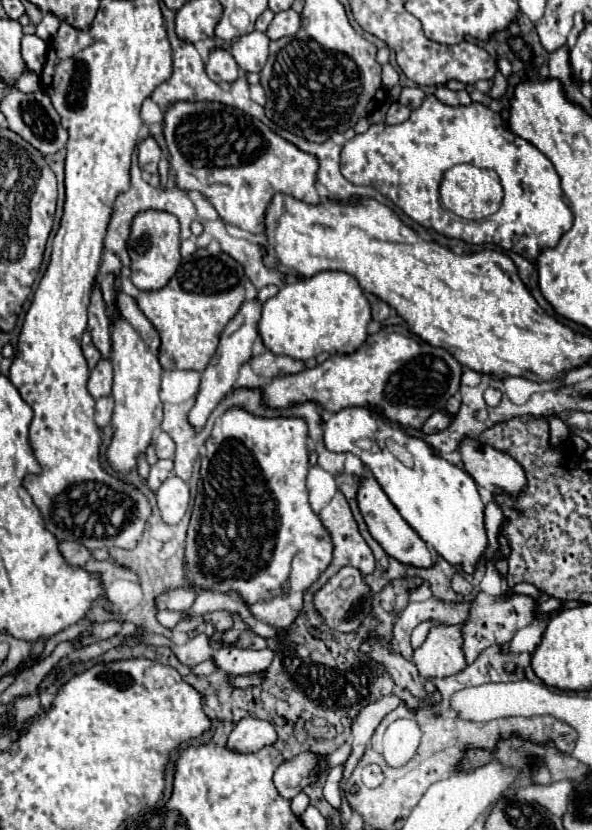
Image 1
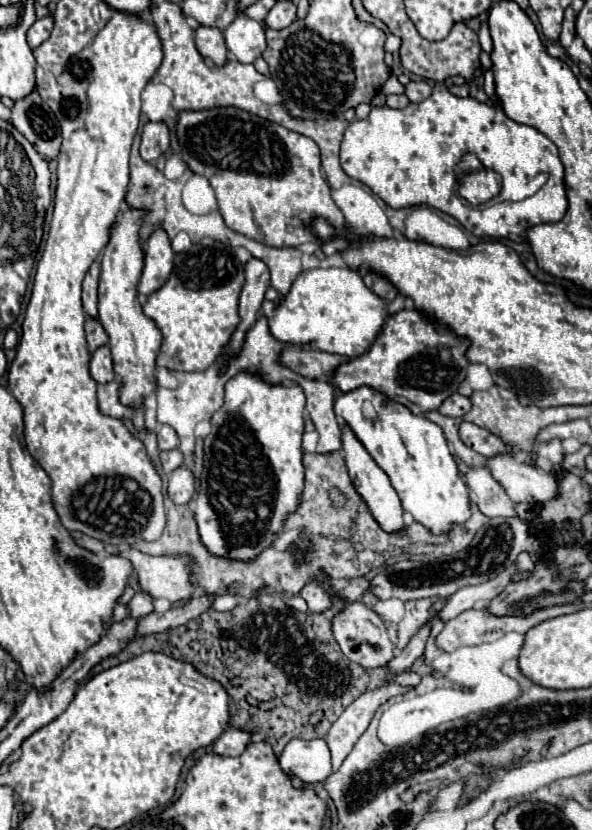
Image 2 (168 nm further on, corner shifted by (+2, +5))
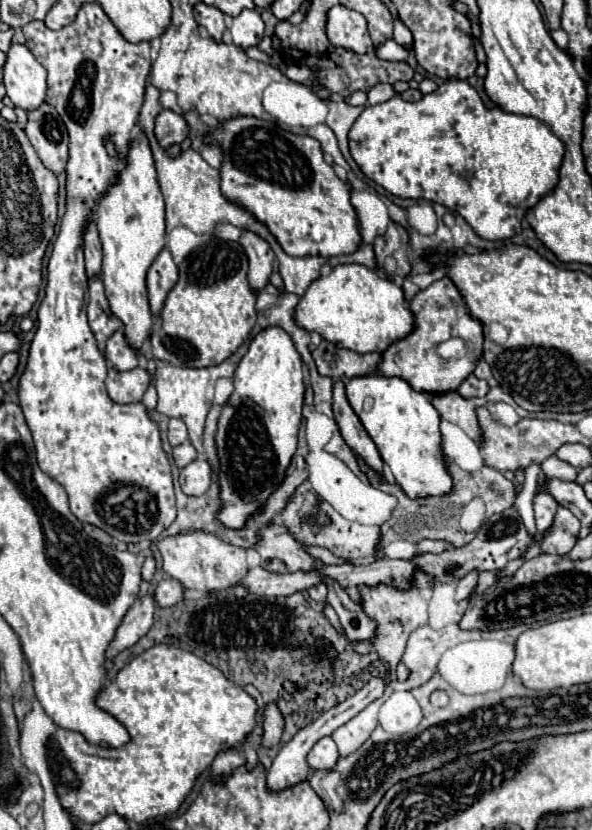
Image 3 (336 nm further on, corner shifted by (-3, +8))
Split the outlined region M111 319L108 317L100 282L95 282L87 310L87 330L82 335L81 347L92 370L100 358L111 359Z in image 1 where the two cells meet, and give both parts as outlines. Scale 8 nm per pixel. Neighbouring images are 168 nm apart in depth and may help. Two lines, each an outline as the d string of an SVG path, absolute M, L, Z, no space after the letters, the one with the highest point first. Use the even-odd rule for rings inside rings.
M97 281L92 288L87 310L87 330L92 337L92 342L102 354L102 358L111 359L111 319L108 317L100 282Z
M85 330L82 335L81 347L84 358L86 358L86 362L88 362L89 368L91 370L94 369L94 367L96 367L96 364L98 364L98 361L100 361L100 358L102 358L102 354L94 345L94 342L92 342L92 337L90 336L88 330Z

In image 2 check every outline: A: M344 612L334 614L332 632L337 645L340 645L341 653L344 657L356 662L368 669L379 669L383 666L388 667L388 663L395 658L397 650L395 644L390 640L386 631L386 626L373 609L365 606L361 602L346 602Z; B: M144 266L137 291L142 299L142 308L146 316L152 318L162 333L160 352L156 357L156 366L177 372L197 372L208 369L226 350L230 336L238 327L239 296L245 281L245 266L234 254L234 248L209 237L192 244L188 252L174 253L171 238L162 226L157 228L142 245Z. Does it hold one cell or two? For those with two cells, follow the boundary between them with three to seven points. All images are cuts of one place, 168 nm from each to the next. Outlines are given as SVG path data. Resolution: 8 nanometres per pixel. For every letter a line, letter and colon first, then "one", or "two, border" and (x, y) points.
A: one
B: two, border (175, 254), (173, 266), (167, 279), (142, 300)

